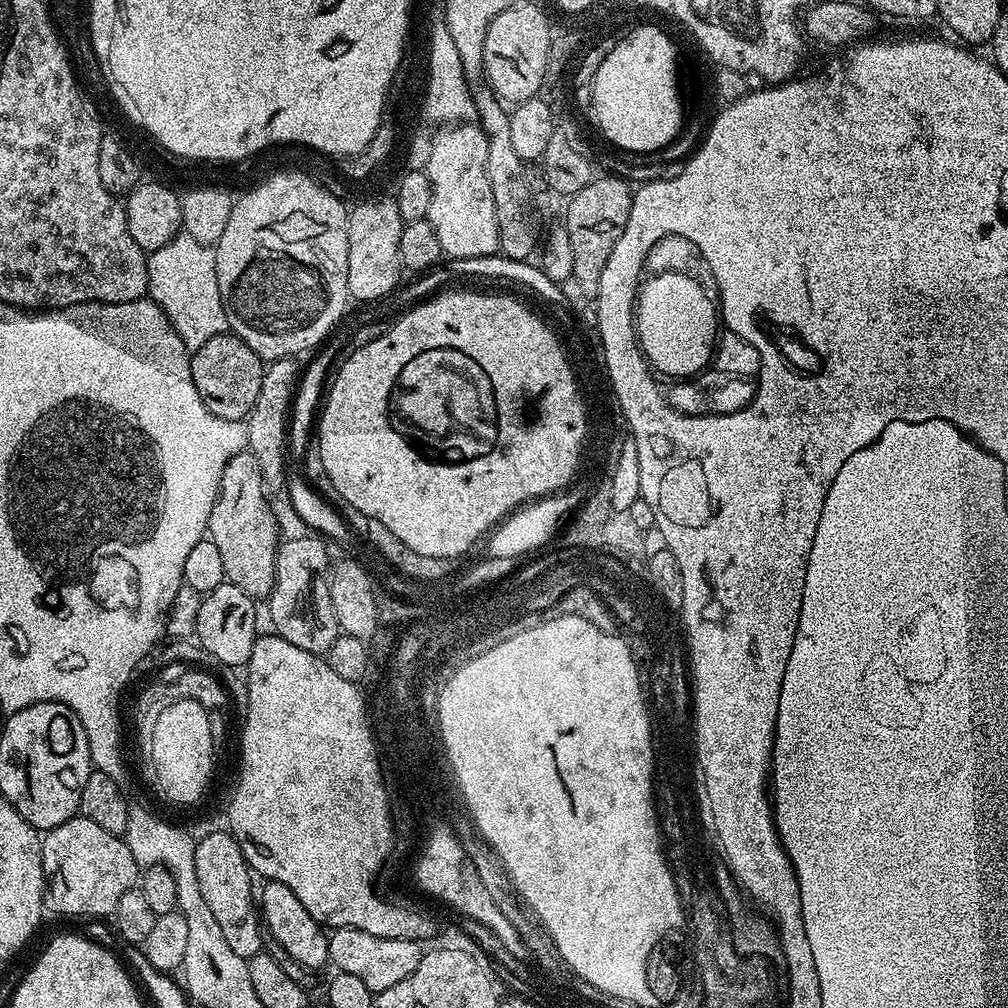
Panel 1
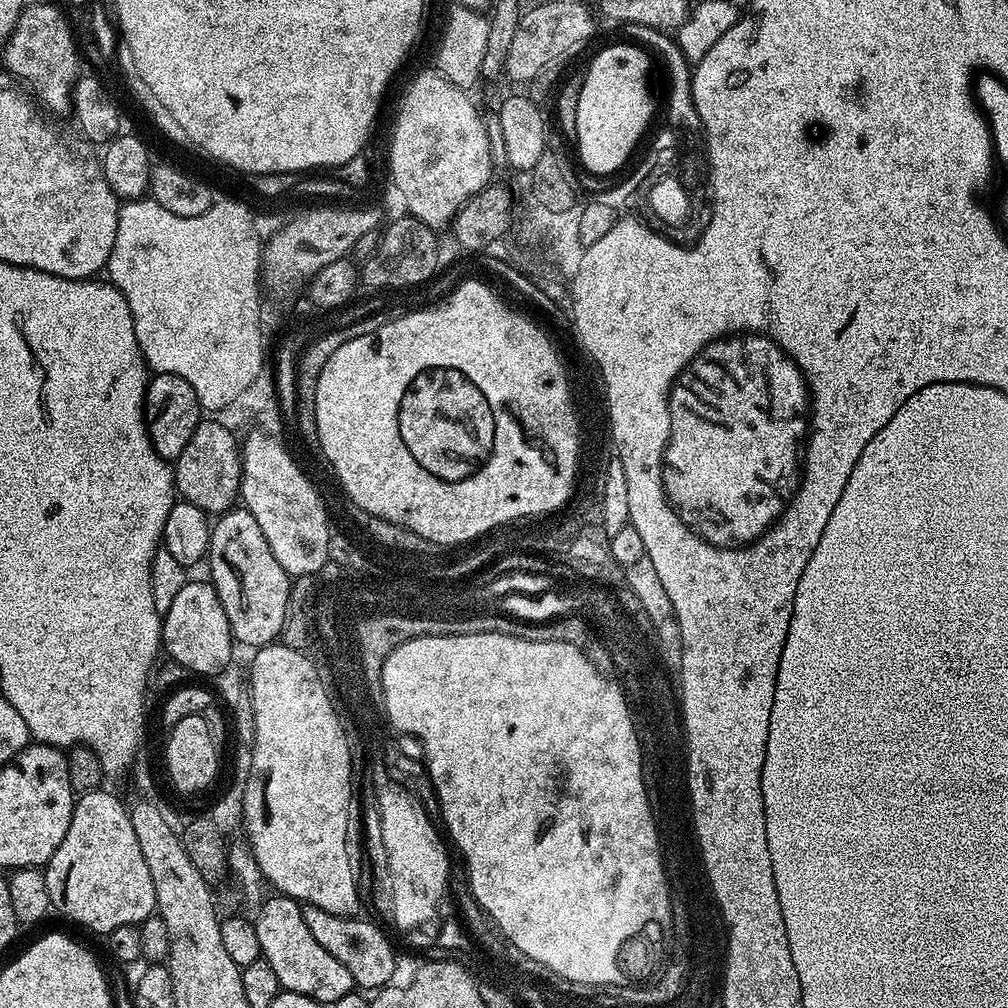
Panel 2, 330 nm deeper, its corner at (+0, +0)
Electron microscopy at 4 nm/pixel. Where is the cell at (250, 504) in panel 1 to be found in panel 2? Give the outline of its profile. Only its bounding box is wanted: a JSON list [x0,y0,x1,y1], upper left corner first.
[174,418,242,512]

